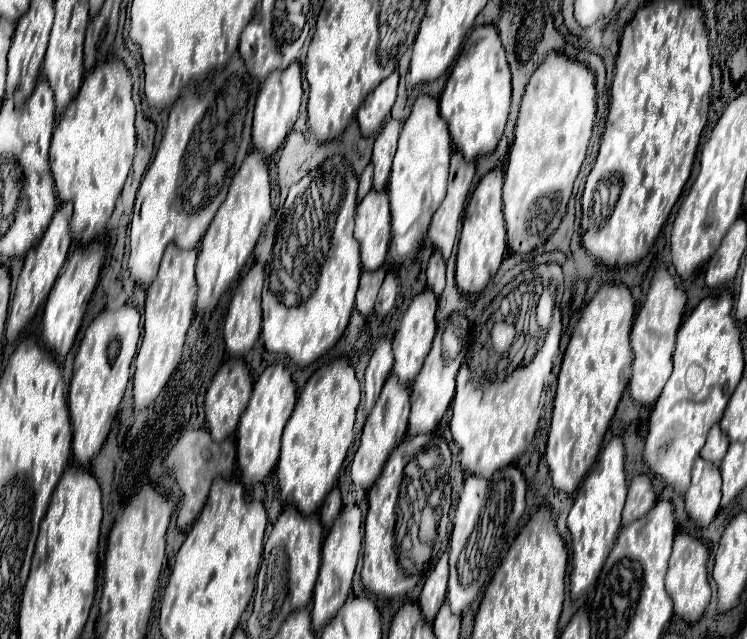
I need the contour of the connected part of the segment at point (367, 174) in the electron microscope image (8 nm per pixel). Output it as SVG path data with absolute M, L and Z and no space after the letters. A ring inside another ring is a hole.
M368 164L364 168L364 172L360 174L360 188L358 188L358 200L362 200L368 192L372 190L372 164Z

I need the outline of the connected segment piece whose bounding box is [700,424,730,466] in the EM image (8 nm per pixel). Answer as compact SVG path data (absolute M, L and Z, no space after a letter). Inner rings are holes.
M714 424L714 426L710 428L710 432L708 432L708 438L706 438L706 444L704 444L700 456L702 456L704 460L708 460L708 462L712 462L712 464L718 466L718 464L722 462L726 450L728 450L728 444L730 444L728 436L720 430L718 424Z

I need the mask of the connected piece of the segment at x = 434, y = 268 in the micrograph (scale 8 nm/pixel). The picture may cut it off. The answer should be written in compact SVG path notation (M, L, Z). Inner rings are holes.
M436 250L428 262L428 268L426 268L426 278L428 278L428 286L432 288L432 292L438 296L444 288L444 272L446 272L446 264L444 264L444 258L440 256L440 252Z

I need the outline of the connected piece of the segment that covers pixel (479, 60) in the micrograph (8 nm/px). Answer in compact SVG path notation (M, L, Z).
M492 24L478 26L462 46L462 52L440 96L440 116L448 124L454 148L458 148L466 160L474 160L480 154L490 154L504 132L508 108L510 68L506 64L506 54L500 44L498 30Z

